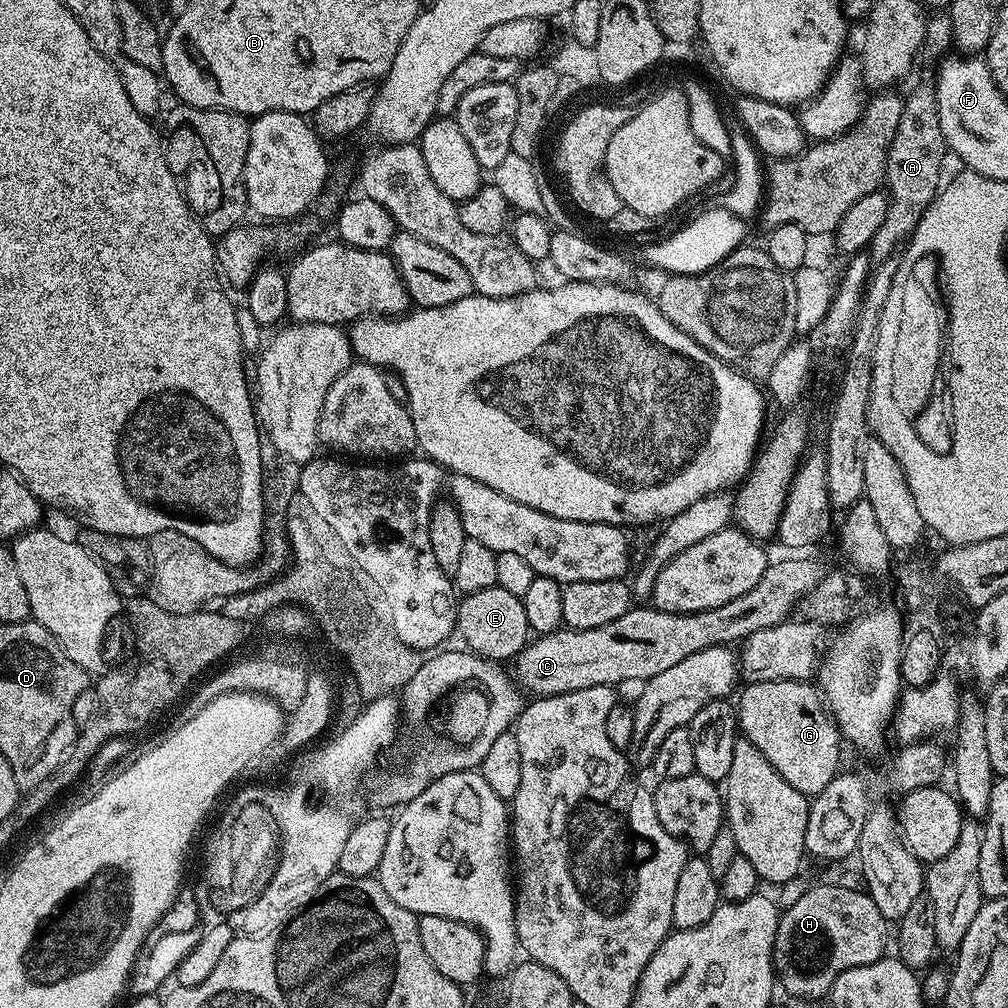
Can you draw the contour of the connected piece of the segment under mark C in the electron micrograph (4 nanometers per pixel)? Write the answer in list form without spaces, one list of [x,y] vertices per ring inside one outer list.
[[[780,560],[777,564],[775,561],[769,563],[760,581],[750,590],[746,590],[742,598],[734,598],[734,602],[726,602],[726,606],[714,610],[674,614],[663,612],[654,606],[633,606],[626,614],[622,614],[622,618],[614,618],[614,622],[606,622],[606,626],[598,626],[594,630],[578,630],[564,626],[558,632],[545,632],[537,635],[516,655],[515,683],[525,693],[532,692],[528,694],[539,698],[586,690],[590,686],[621,686],[620,684],[626,683],[627,680],[649,680],[654,678],[654,674],[662,674],[662,670],[670,670],[670,666],[684,661],[689,654],[698,654],[698,650],[735,645],[754,634],[754,630],[766,630],[789,619],[797,611],[800,597],[812,592],[814,586],[818,586],[818,582],[824,579],[825,575],[826,568],[816,560]]]

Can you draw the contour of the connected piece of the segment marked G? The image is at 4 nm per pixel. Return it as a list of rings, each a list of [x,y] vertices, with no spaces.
[[[783,680],[754,682],[745,689],[739,693],[738,703],[738,728],[743,739],[758,746],[766,762],[770,762],[794,790],[809,798],[817,796],[842,768],[842,737],[819,687],[807,680]]]

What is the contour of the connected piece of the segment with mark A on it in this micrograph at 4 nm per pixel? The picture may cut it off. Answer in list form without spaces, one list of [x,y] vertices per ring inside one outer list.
[[[928,80],[916,85],[910,94],[905,95],[901,121],[888,149],[885,183],[887,187],[890,186],[889,202],[886,219],[868,247],[869,259],[873,263],[891,259],[895,251],[899,251],[916,231],[922,214],[941,187],[945,158],[948,158],[948,151],[941,119],[938,118],[936,87],[933,81]]]

